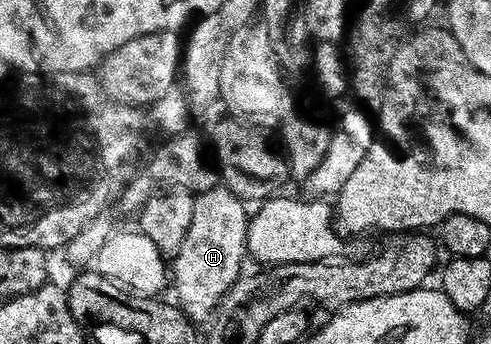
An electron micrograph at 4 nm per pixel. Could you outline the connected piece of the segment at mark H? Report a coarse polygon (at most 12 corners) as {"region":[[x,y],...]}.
{"region":[[223,185],[194,199],[171,260],[175,302],[213,318],[242,274],[249,212]]}

